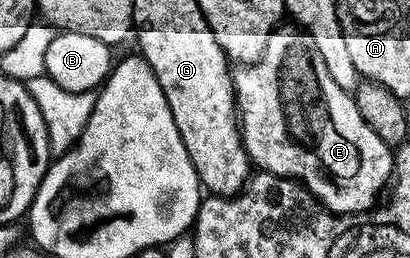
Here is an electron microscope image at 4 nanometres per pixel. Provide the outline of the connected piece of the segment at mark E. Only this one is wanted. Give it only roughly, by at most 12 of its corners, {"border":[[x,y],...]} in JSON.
{"border":[[279,25],[233,71],[242,147],[333,214],[373,210],[394,150]]}

